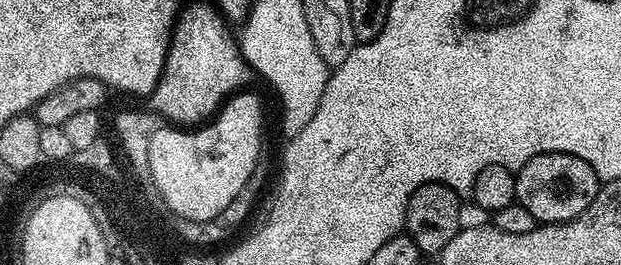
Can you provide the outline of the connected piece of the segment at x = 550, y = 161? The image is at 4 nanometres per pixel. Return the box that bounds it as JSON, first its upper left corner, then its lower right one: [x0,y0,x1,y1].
[515,152,599,224]

